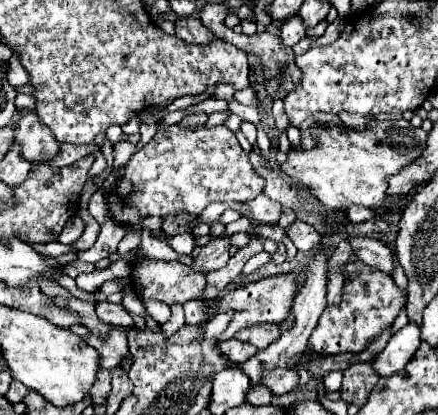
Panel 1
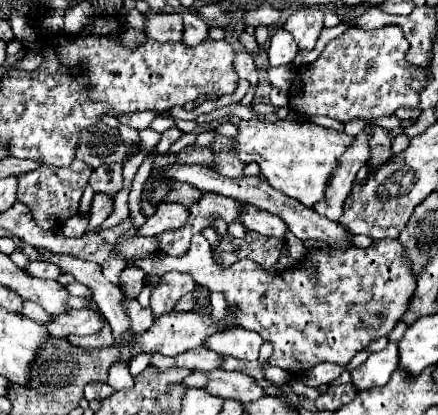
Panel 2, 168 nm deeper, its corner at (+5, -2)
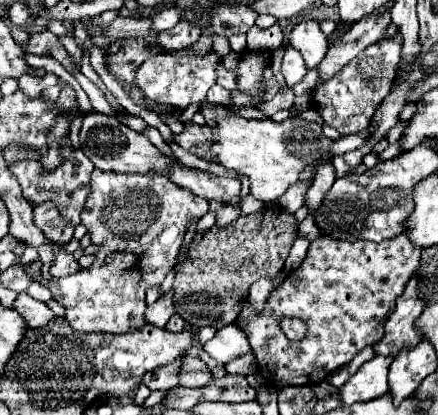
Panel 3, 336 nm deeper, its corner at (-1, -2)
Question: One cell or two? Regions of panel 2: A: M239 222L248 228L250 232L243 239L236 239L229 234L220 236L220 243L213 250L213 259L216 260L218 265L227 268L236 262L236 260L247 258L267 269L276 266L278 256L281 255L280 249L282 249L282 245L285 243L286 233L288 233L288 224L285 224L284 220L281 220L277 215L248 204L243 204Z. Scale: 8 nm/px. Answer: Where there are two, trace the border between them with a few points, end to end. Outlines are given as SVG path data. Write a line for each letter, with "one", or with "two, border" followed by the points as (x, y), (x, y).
A: two, border (250, 231), (260, 232), (267, 236), (280, 236), (284, 239)

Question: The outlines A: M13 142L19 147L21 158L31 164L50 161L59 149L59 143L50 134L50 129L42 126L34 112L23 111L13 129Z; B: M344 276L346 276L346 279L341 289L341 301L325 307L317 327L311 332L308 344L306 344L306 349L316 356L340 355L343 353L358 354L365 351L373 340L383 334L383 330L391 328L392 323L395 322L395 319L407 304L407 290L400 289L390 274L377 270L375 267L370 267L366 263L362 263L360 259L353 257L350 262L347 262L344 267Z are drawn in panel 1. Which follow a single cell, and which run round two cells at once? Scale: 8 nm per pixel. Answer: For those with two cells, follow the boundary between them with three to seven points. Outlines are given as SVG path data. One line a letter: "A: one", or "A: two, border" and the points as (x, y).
A: one
B: one

